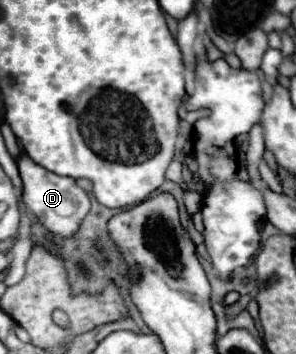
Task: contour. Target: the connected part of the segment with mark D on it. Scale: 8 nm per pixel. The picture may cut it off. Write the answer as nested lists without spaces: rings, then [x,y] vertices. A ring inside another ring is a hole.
[[[27,153],[19,155],[17,169],[19,169],[19,177],[23,181],[21,199],[27,205],[29,213],[35,215],[53,235],[71,237],[79,229],[83,217],[91,209],[89,195],[77,185],[77,181],[73,177],[61,177],[61,175],[57,175],[45,167],[41,167],[39,163],[31,161],[31,157]]]

